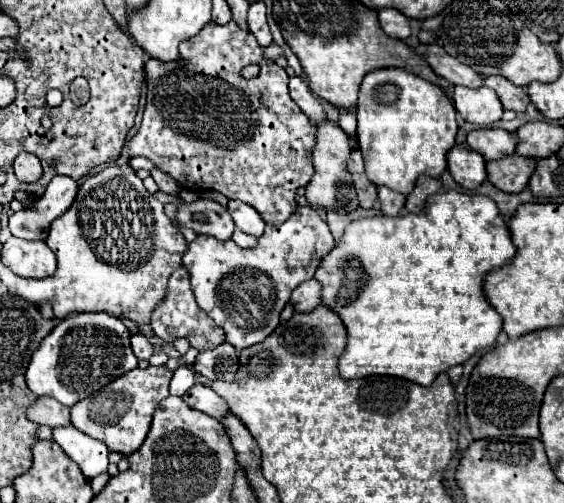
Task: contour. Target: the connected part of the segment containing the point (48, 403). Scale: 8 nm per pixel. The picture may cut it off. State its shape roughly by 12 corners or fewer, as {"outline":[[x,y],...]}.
{"outline":[[53,397],[29,405],[27,419],[37,425],[69,425],[69,407]]}

